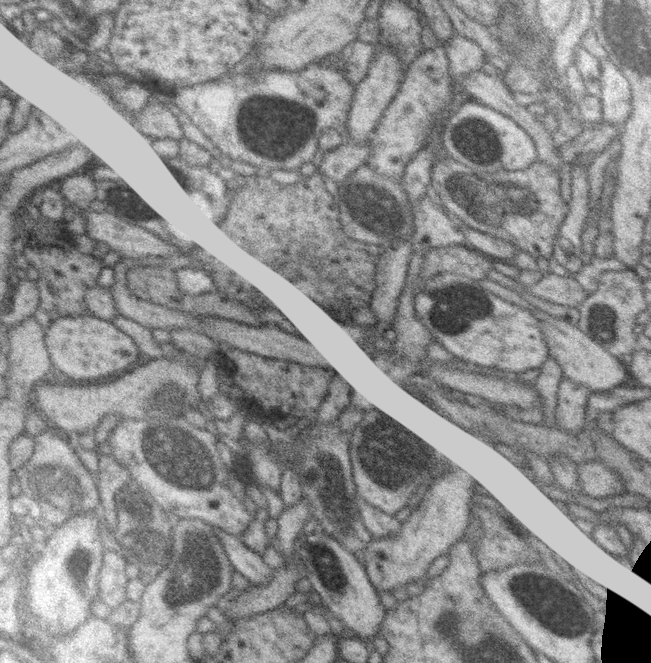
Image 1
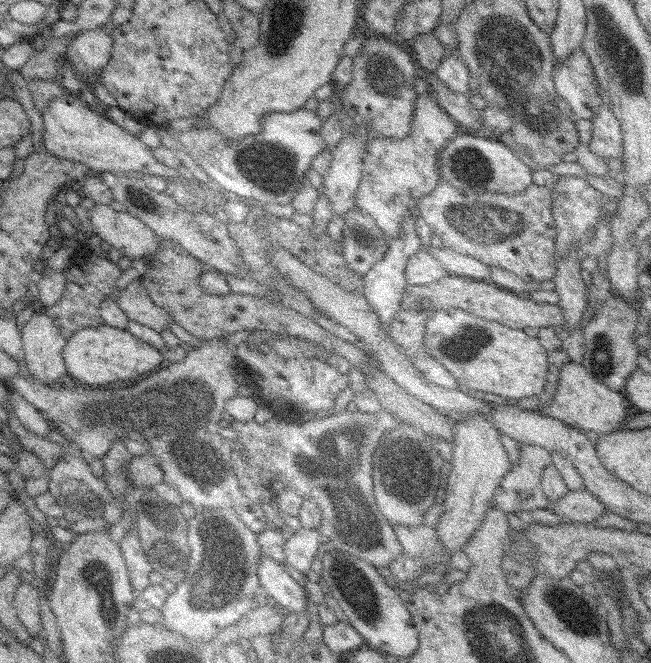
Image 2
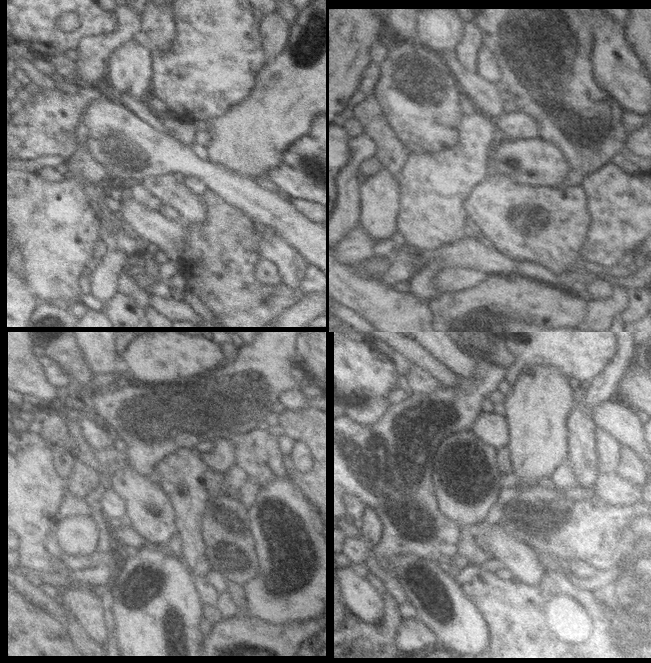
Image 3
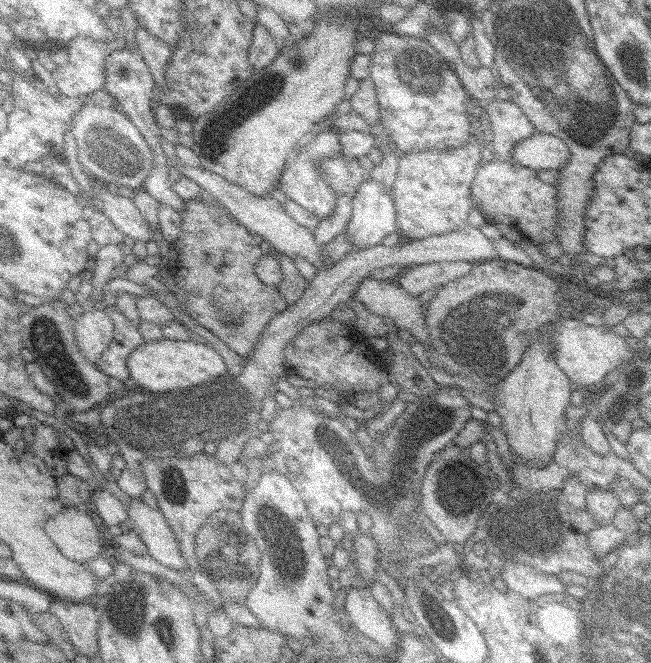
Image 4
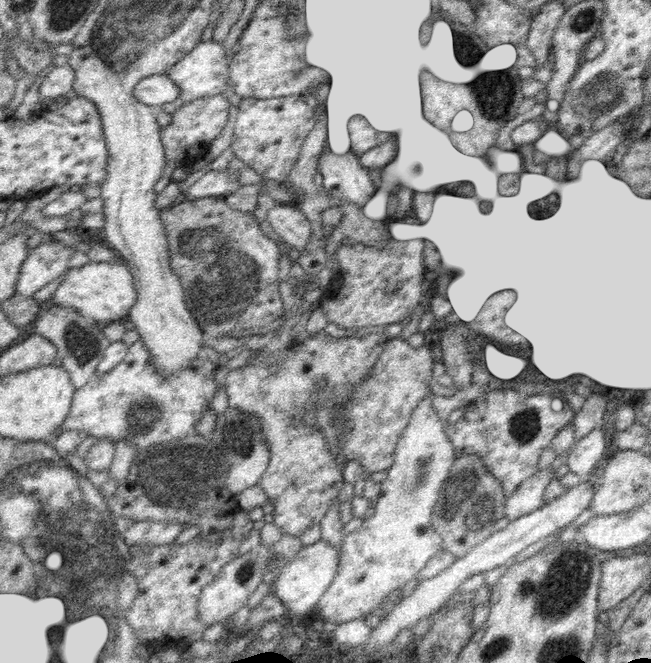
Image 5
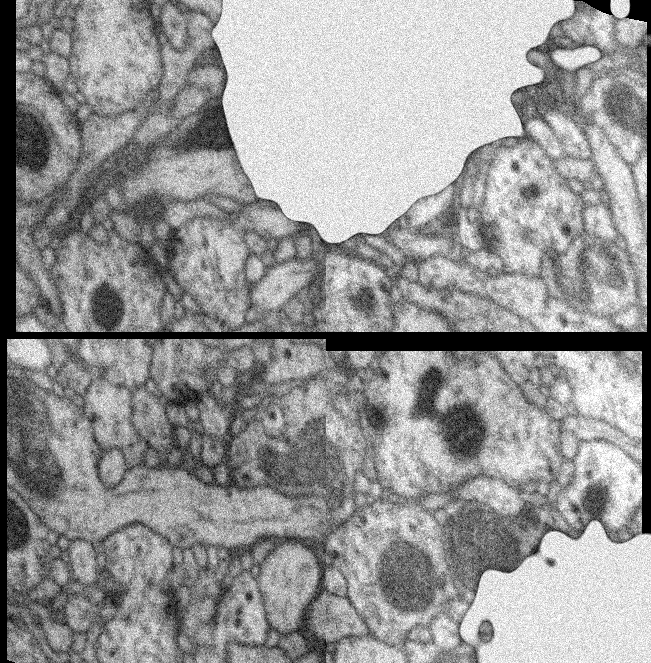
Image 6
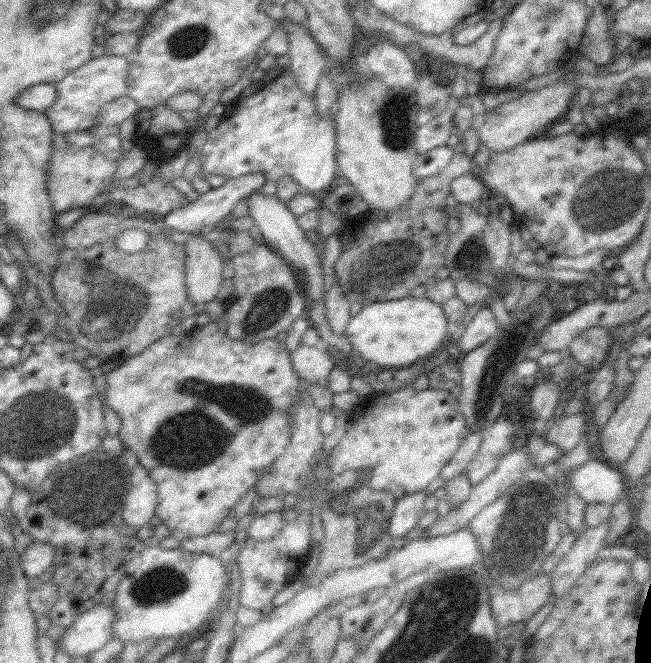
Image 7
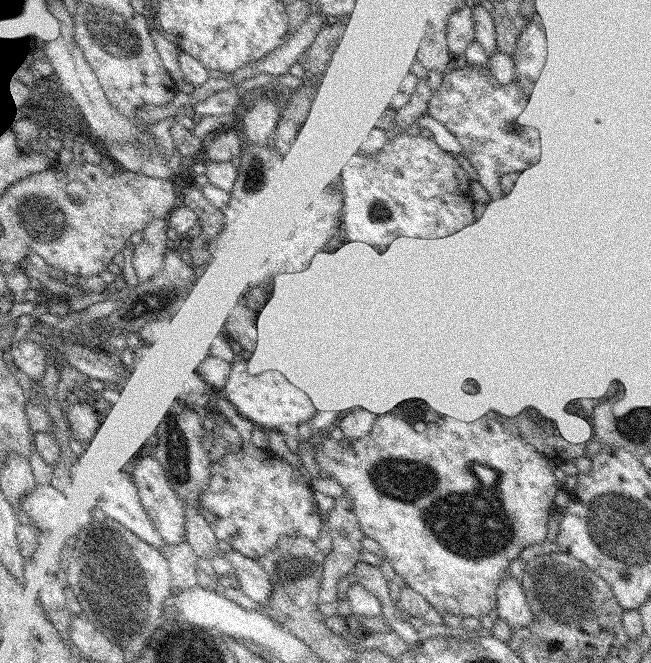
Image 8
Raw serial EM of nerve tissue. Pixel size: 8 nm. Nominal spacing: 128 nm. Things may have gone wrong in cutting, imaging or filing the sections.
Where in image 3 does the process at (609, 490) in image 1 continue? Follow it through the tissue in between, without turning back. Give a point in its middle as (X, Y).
(610, 488)

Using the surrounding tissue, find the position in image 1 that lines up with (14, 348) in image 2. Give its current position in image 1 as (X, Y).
(0, 339)

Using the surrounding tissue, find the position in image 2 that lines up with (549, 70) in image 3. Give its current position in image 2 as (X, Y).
(516, 72)

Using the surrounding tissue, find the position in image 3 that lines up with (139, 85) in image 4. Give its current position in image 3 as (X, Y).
(146, 80)

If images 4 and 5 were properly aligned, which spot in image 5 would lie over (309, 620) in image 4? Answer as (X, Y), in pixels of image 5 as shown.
(388, 564)

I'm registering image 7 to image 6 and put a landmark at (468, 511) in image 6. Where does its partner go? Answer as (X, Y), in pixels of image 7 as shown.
(119, 465)

